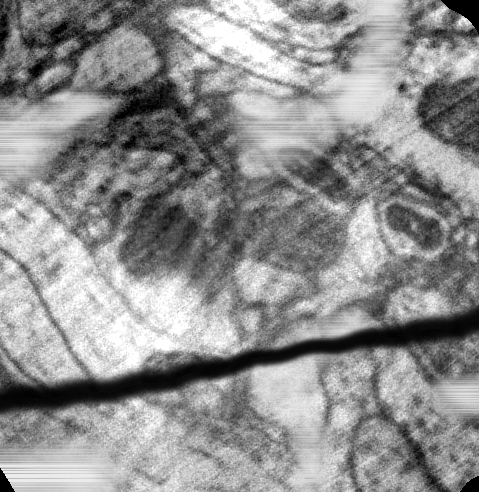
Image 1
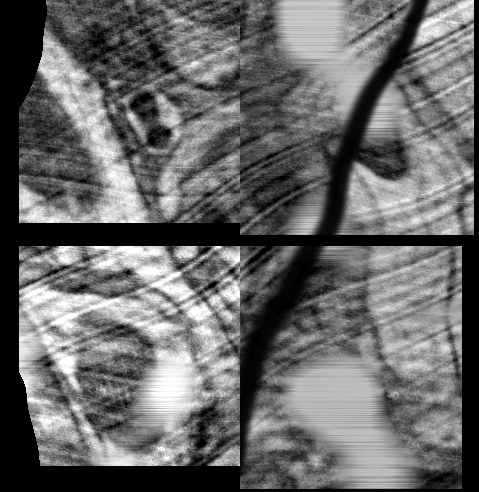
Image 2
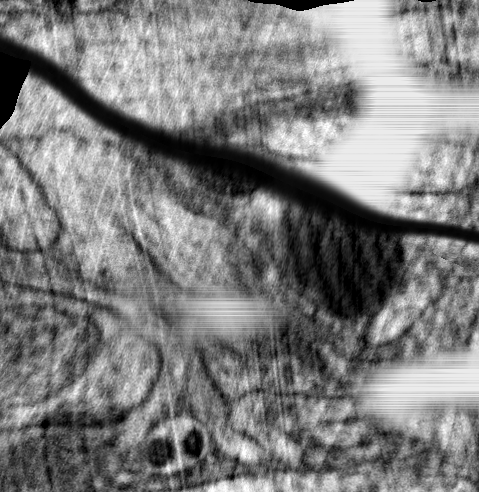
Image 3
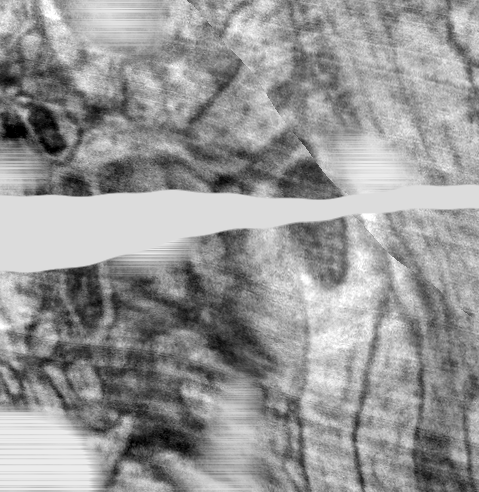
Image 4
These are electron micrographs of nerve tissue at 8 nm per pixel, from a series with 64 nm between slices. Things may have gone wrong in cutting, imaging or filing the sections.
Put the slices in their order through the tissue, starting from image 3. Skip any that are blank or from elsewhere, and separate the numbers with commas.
3, 2, 1, 4

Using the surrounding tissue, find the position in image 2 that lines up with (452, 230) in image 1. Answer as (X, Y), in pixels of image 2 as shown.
(120, 90)

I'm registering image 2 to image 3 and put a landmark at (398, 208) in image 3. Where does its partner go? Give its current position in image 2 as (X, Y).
(430, 322)

